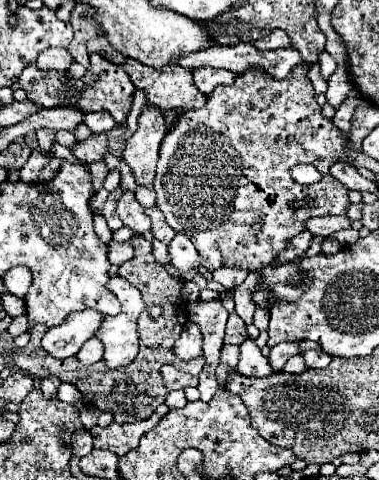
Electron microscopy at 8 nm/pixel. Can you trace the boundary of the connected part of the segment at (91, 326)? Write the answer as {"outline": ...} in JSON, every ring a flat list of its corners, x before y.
{"outline":[[86,309,82,313,72,313,62,325,48,329,42,337,42,347,56,359,72,357,80,351,80,347,96,335,102,323,102,315,94,309]]}

